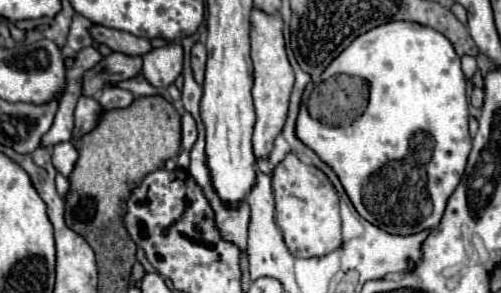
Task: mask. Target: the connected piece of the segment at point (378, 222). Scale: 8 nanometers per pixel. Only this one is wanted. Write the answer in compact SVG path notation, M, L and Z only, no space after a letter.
M387 22L379 28L373 28L371 32L365 32L363 36L357 36L351 46L347 46L327 68L327 72L323 72L323 78L331 78L335 74L349 74L349 76L359 76L363 78L367 84L369 84L369 104L365 108L365 112L351 124L351 126L327 126L315 118L311 118L309 110L307 110L307 100L309 99L315 85L309 83L303 93L302 101L299 109L299 118L297 118L297 136L299 140L303 140L303 144L307 144L311 150L315 150L315 154L325 162L329 164L335 174L339 176L347 196L351 198L355 210L371 224L383 228L385 232L391 232L391 234L401 234L401 236L407 236L407 234L415 234L415 232L421 232L421 230L427 230L427 228L435 228L445 212L445 204L449 200L449 196L453 194L453 190L457 188L463 172L465 172L465 164L467 164L467 156L471 152L471 136L469 136L469 128L467 128L467 120L469 120L469 112L467 112L467 84L465 84L465 74L461 70L461 58L457 56L453 44L437 30L433 28L427 28L423 24L415 24L415 22Z

